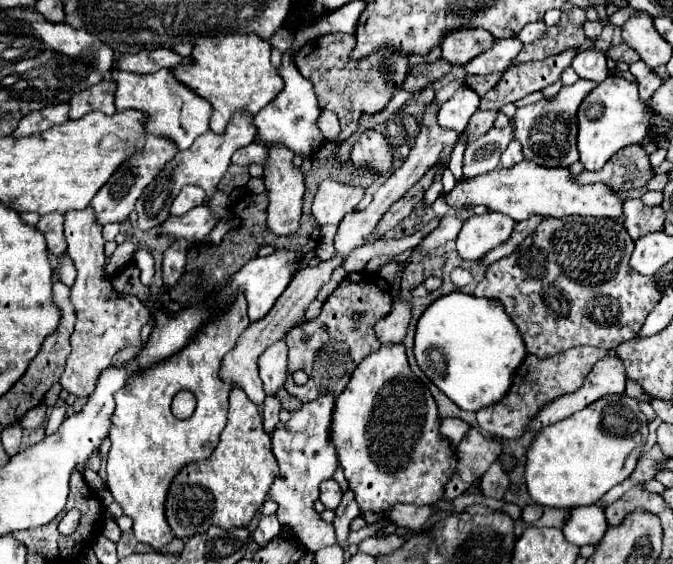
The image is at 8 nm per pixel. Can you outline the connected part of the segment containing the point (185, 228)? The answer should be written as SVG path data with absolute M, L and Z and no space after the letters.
M201 204L183 216L169 216L159 228L165 236L171 236L175 240L187 238L191 242L199 242L211 232L215 224L217 218L213 216L213 212Z

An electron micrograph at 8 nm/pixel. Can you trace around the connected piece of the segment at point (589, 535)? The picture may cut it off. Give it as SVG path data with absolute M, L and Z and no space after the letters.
M591 504L587 508L573 508L567 524L563 526L565 538L575 546L597 546L605 532L607 532L607 520L603 514L603 508L597 504Z

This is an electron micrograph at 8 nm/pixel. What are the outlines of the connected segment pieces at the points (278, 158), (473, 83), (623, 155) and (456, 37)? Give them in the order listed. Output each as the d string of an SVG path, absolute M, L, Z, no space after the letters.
M269 148L271 152L271 164L265 168L265 186L269 194L269 206L267 206L267 226L277 236L289 236L299 230L301 220L301 206L303 206L303 174L293 166L291 158L293 152L287 152L287 148Z
M487 74L487 76L467 76L465 78L465 86L469 86L471 90L475 90L479 96L485 96L485 92L489 92L501 74Z
M629 144L619 150L611 160L597 172L583 170L573 176L577 184L595 184L603 182L615 192L625 192L633 188L643 188L653 176L653 168L649 164L649 156L643 152L641 144Z
M463 28L463 32L453 32L443 40L443 60L451 66L465 66L479 54L487 52L495 44L495 36L483 28Z

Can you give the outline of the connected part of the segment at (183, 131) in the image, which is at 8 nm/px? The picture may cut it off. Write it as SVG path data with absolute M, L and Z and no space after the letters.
M163 68L155 74L135 74L135 72L123 72L123 70L111 70L111 80L117 84L115 92L115 106L117 110L135 108L149 116L149 132L157 136L171 138L179 150L187 150L201 134L209 132L209 120L213 114L211 104L207 104L205 98L195 94L191 88L187 88L183 82L175 78L171 68Z

